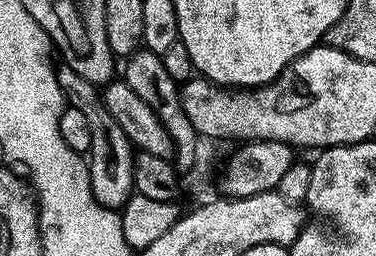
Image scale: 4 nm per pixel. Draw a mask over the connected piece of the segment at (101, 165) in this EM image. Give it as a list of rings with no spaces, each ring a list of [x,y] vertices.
[[[61,63],[56,66],[58,85],[61,86],[66,104],[80,109],[90,123],[93,145],[88,156],[88,171],[90,173],[90,187],[93,189],[94,199],[103,207],[111,210],[120,210],[131,199],[134,190],[135,176],[135,147],[108,111],[102,99],[102,92],[98,86],[93,85],[80,76],[74,69]]]

